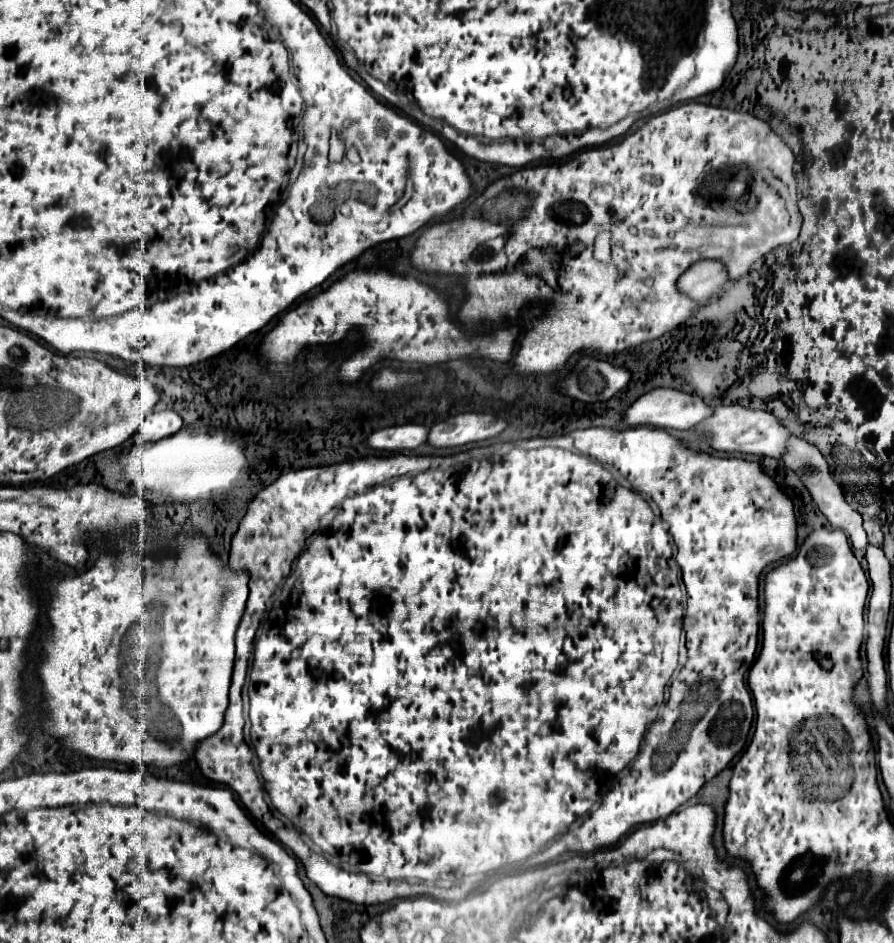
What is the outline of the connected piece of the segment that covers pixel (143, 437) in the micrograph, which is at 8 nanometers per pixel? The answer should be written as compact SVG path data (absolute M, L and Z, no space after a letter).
M158 411L150 413L146 421L140 425L138 433L134 435L136 443L154 443L164 437L174 435L182 427L182 417L174 411Z

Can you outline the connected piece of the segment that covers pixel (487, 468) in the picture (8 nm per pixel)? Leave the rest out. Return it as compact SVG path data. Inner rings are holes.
M602 427L602 429L584 429L584 431L576 431L576 437L580 437L580 447L578 447L578 453L570 453L570 451L564 451L564 449L556 449L556 447L548 447L548 449L530 449L530 451L528 451L528 449L522 449L522 447L514 447L514 449L512 449L512 443L510 443L510 445L494 445L494 447L486 447L486 449L484 449L484 451L488 451L488 449L490 449L490 451L492 451L492 452L487 452L487 457L482 457L482 455L478 455L478 453L476 453L476 451L468 451L468 453L458 453L458 455L450 455L450 457L432 457L432 461L428 461L428 459L424 459L424 457L422 457L422 455L394 455L394 457L372 457L372 455L370 455L370 457L360 457L360 459L354 459L354 461L344 461L344 463L336 463L336 465L324 465L324 467L308 467L308 469L298 469L298 471L290 471L290 473L286 473L286 475L282 475L282 477L280 477L280 479L276 479L276 481L274 481L274 483L272 483L272 485L268 485L268 487L266 487L266 489L262 489L262 491L260 491L260 493L258 493L258 495L256 495L256 497L254 497L254 501L252 501L252 503L250 503L250 505L248 505L248 511L246 511L246 515L244 515L244 517L242 517L242 521L240 521L240 525L238 525L238 531L236 531L236 533L234 533L234 537L232 537L232 549L230 549L230 559L228 559L228 565L230 565L230 569L236 569L236 571L240 571L240 569L244 569L244 571L248 571L248 573L250 573L250 581L248 581L248 587L250 587L250 597L248 597L248 603L246 603L246 611L244 611L244 615L242 615L242 619L240 619L240 625L238 625L238 631L236 631L236 661L234 661L234 671L232 671L232 685L230 685L230 703L228 703L228 709L226 709L226 713L224 713L224 725L222 725L222 729L218 729L218 731L216 731L216 733L214 733L214 735L210 735L210 737L206 737L206 739L202 739L202 741L198 741L198 743L196 743L196 745L194 745L194 757L196 757L196 763L198 763L198 767L200 767L200 771L202 771L202 773L204 773L204 775L206 775L206 777L208 777L208 779L212 779L212 781L218 781L218 783L226 783L226 785L228 785L228 787L230 787L230 789L234 789L234 791L236 791L236 793L238 793L238 795L240 795L240 801L242 801L242 803L244 803L244 807L246 807L246 809L248 809L248 811L250 811L250 815L252 815L252 817L254 817L254 819L258 819L258 821L262 821L262 825L264 825L264 827L266 827L266 829L268 829L268 831L270 831L270 833L272 833L272 835L274 835L274 837L276 837L276 839L278 839L278 841L280 841L280 843L284 843L284 845L286 845L286 847L288 847L288 849L292 849L292 851L294 851L294 855L296 855L296 857L298 857L298 859L300 859L300 861L302 861L302 865L304 865L304 871L306 871L306 877L308 877L308 879L310 879L310 881L312 881L312 883L314 883L314 885L316 885L316 887L318 887L318 889L320 889L320 891L322 891L322 893L326 893L326 895L330 895L330 897L340 897L340 899L346 899L346 901L352 901L352 903L360 903L360 905L378 905L378 903L390 903L390 901L394 901L394 899L406 899L406 897L414 897L414 895L424 895L424 881L430 881L430 883L428 883L428 893L430 893L430 895L434 895L434 897L438 897L438 899L442 899L442 901L452 901L452 899L450 899L450 897L452 897L452 889L454 889L454 887L456 887L456 885L458 885L458 879L456 879L456 877L460 877L460 875L474 875L474 873L492 873L492 871L498 871L498 869L502 869L502 867L504 867L504 865L510 865L510 863L518 863L518 861L524 861L524 859L528 859L528 857L530 857L530 855L536 855L536 853L540 853L540 851L542 851L542 849L544 849L544 847L546 847L546 837L548 837L548 843L550 843L550 852L551 852L551 861L552 861L552 859L553 859L553 860L554 860L554 861L555 861L555 860L558 860L558 858L559 858L559 853L561 853L561 854L564 854L564 853L566 853L566 852L567 852L567 850L568 850L568 851L570 851L570 852L574 852L574 853L582 853L582 854L589 854L589 853L592 853L592 851L596 851L596 850L598 850L598 849L600 849L600 848L604 848L604 847L609 847L609 846L613 846L613 845L614 845L614 843L619 843L619 842L620 842L620 841L621 841L621 839L623 839L623 838L624 838L624 837L625 837L625 836L626 836L626 835L627 835L627 834L628 834L628 831L630 831L630 829L634 829L634 827L636 827L636 825L642 825L642 823L654 823L654 821L658 821L658 819L666 819L666 817L668 817L668 815L670 815L670 813L672 813L672 811L676 811L676 809L678 809L678 807L680 807L680 805L684 805L684 803L686 803L686 802L687 802L687 801L688 801L688 800L690 800L690 799L692 799L692 797L694 797L694 795L696 795L696 793L698 793L698 791L700 791L700 789L701 789L701 787L702 787L702 786L703 786L703 785L704 785L704 784L705 784L705 783L706 783L706 782L707 782L707 781L710 781L710 779L712 779L712 777L716 777L716 775L718 775L718 773L720 773L720 771L722 771L722 769L724 769L724 767L726 767L726 765L728 765L728 763L730 763L730 761L732 761L732 759L734 759L734 755L736 755L736 753L740 753L740 751L742 751L742 747L744 747L744 745L746 745L746 739L748 739L748 731L750 731L750 727L752 727L752 717L754 717L754 707L752 707L752 695L750 695L750 691L748 691L748 685L746 685L746 673L748 673L748 671L750 671L750 667L752 667L752 661L754 661L754 653L756 653L756 647L758 647L758 645L752 645L752 641L758 641L758 629L760 629L760 621L758 621L758 577L760 577L760 573L762 573L762 569L764 569L764 567L766 567L766 565L770 565L770 563L774 563L774 561L780 561L780 559L784 559L784 557L792 557L792 555L794 555L794 553L796 553L796 527L798 527L798 523L796 523L796 515L794 515L794 505L792 505L792 501L790 501L790 497L788 497L788 495L786 495L786 493L784 493L784 491L782 491L782 489L780 489L780 487L778 487L778 483L776 483L776 481L774 481L774 479L772 479L772 477L768 477L768 475L766 475L766 473L764 473L764 471L762 471L762 467L760 467L760 465L758 465L758 463L754 463L754 461L744 461L744 459L736 459L736 457L716 457L716 455L710 455L710 453L704 453L704 451L696 451L696 449L688 449L688 447L686 447L686 445L682 445L682 443L680 443L680 441L678 441L678 439L676 439L676 437L672 437L672 435L670 435L670 433L666 433L666 431L662 431L662 429L650 429L650 427L632 427L632 429L626 429L626 431L614 431L614 429L606 429L606 427ZM610 467L614 467L614 469L616 469L616 471L620 471L620 473L622 473L622 479L626 479L626 481L628 481L628 485L630 485L630 487L624 487L624 485L622 485L622 483L620 483L620 481L618 481L618 479L616 479L616 477L614 477L614 475L612 475L612 471L610 471ZM324 517L328 517L328 523L324 523L324 521L322 521L322 519L324 519ZM296 561L304 561L304 569L300 569L300 573L296 573ZM679 576L680 576L680 577L681 577L681 580L682 580L682 582L683 582L683 581L684 581L684 582L683 582L683 584L684 584L684 586L685 586L685 585L686 585L686 587L685 587L685 590L686 590L686 594L687 594L687 591L688 591L688 595L687 595L687 600L688 600L688 603L687 603L687 601L686 601L686 605L685 605L685 606L684 606L684 605L683 605L683 601L682 601L682 598L683 598L683 592L682 592L682 597L680 597L680 588L681 588L681 585L682 585L682 583L680 583L680 580L679 580ZM288 577L292 577L292 581L296 581L296 589L292 589L292 593L284 593L284 613L276 613L276 605L272 605L272 611L270 611L270 613L272 613L272 619L270 619L270 625L268 625L268 629L266 629L266 631L264 631L264 635L262 635L262 637L258 637L258 639L256 639L256 643L254 643L254 659L252 659L252 673L250 673L250 685L248 685L248 693L250 693L250 723L252 723L252 729L250 729L250 739L252 739L252 745L254 745L254 749L256 749L256 755L258 755L258 759L260 759L260 773L262 773L262 779L264 779L264 789L266 789L266 791L268 791L268 795L270 795L270 801L272 801L272 805L274 805L274 807L276 807L276 809L278 809L278 811L280 811L280 813L282 813L282 815L284 815L284 817L286 817L286 819L290 819L290 821L292 821L292 825L294 825L294 829L296 829L296 831L292 831L292 829L290 829L290 827L288 827L288 825L284 825L284 823L282 823L282 821L278 821L278 819L276 819L276 817L274 817L274 815L272 815L272 813L270 813L270 809L268 809L268 805L266 805L266 801L264 801L264 791L262 791L262 781L260 781L260 779L258 779L258 775L256 775L256 771L254 771L254 767L252 767L252 749L250 749L250 747L248 747L248 745L246 745L246 741L244 741L244 721L242 721L242 697L240 697L240 691L242 691L242 683L244 683L244 675L246 675L246 671L248 671L248 659L250 659L250 655L252 655L252 637L254 637L254 633L256 633L256 627L258 627L258 625L260 625L260 619L262 619L262 615L264 615L264 611L266 611L266 601L268 601L268 599L270 599L270 597L272 597L272 593L274 593L274 591L276 591L276 587L278 587L278 585L280 585L280 583L282 583L282 581L284 581L284 583L282 583L282 585L288 585ZM683 650L684 650L684 651L685 651L685 650L686 650L686 651L688 651L688 659L686 659L686 663L684 663L684 664L680 664L680 663L679 663L679 655L680 655L680 652L681 652L681 651L683 651ZM708 679L718 679L718 681L716 681L716 685L720 685L720 693L718 693L718 695L716 695L716 691L710 691L710 687L708 687ZM706 695L712 695L712 697L710 697L710 699L712 699L712 701L714 701L714 699L716 699L716 707L712 707L712 709L710 709L710 711L708 711L708 713L706 713L706 715L704 715L704 717L702 717L702 719L700 719L700 711L702 711L702 707L706 707L706 705L708 705L708 701L706 701L706 699L708 699L708 697L706 697ZM686 739L690 739L690 753L694 753L694 761L688 761L688 763L686 763L686 759L684 759L684 765L674 765L674 763L678 763L678 757L684 757L684 741L686 741ZM618 773L622 773L622 779L620 779L620 781L618 781L618 783L614 783L614 781L612 781L612 779L616 779L616 777L618 777ZM602 781L612 781L612 785L608 785L608 787L610 787L610 789L608 789L608 791L606 791L606 793L604 793L604 797L602 797L602 793L600 793L600 785L602 785ZM562 825L564 825L564 831L566 831L566 829L568 829L568 827L570 827L570 825L574 825L574 827L576 827L576 829L578 829L578 839L572 839L572 841L561 841L561 836L558 836L558 835L560 835L560 833L562 833ZM302 835L306 835L306 837L308 837L308 839L310 839L310 841L312 841L312 843L314 843L314 845L316 845L316 847L318 847L318 849L320 849L320 851L322 851L322 853L328 853L328 855L334 855L334 857L338 857L338 859L340 859L340 861L342 861L342 863L346 863L346 861L350 861L350 859L352 859L352 857L356 857L356 859L358 859L358 861L356 861L356 869L358 869L358 873L350 873L350 871L342 871L342 867L340 867L340 865L336 865L336 863L330 863L330 861L326 861L326 859L324 859L324 857L322 857L322 855L316 855L316 853L314 853L314 851L312 851L312 849L310 849L310 845L308 845L308 843L306 843L306 841L304 841L304 839L302 839Z

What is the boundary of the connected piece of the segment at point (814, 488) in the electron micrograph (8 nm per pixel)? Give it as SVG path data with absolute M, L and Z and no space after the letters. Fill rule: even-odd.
M792 437L790 443L788 443L788 451L786 451L786 455L782 457L782 461L784 461L784 465L786 465L788 469L792 469L792 471L802 479L802 483L808 487L814 503L816 503L818 509L824 513L824 517L830 521L830 525L832 525L834 529L846 531L848 537L850 537L850 541L852 541L852 547L854 547L854 549L864 549L864 547L868 545L868 539L866 539L866 531L862 529L862 517L860 517L858 511L854 511L854 509L846 503L844 491L842 491L842 487L832 479L830 467L828 467L828 463L826 463L826 459L822 457L820 449L818 449L816 445L812 445L812 443L806 443L804 439Z

